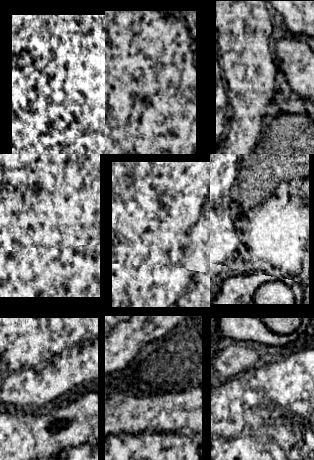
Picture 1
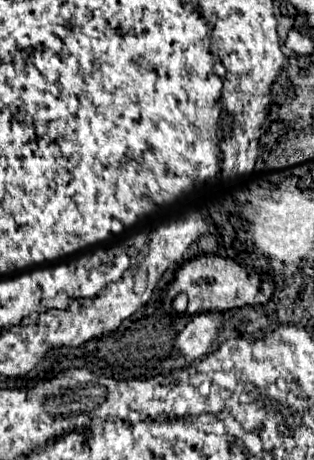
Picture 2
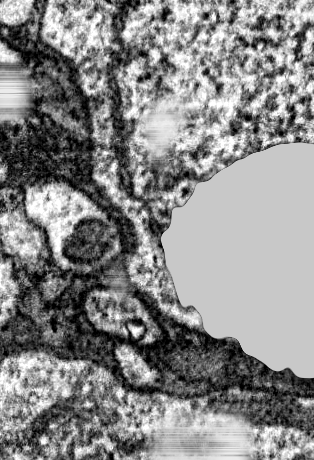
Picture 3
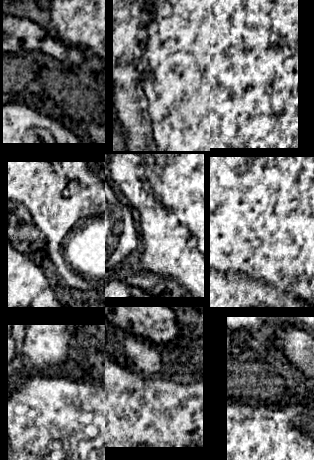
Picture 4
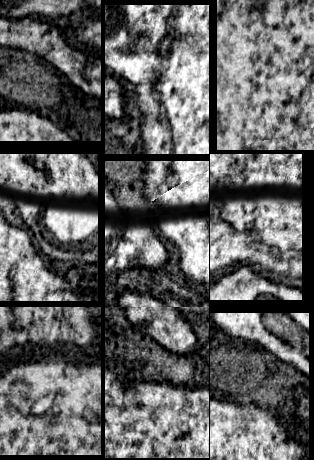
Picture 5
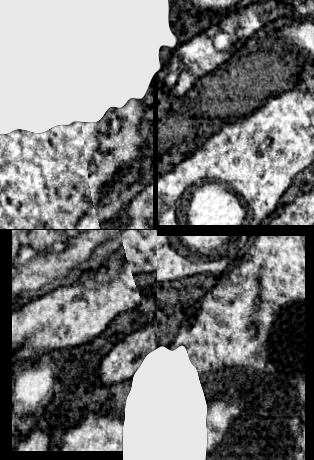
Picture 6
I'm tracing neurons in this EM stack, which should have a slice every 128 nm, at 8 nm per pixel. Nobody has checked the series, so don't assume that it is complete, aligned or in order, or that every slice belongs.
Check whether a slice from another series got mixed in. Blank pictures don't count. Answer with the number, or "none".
none

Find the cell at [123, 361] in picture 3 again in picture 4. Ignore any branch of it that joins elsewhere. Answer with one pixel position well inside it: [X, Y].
[144, 358]

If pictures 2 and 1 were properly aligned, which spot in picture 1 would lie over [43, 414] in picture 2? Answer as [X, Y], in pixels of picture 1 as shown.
[52, 437]

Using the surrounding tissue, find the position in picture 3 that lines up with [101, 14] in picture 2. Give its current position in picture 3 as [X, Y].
[215, 5]

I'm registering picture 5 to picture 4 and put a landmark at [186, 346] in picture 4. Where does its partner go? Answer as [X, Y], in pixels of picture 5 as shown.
[183, 346]

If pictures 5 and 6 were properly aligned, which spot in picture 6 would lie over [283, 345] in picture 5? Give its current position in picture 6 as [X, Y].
[31, 358]

